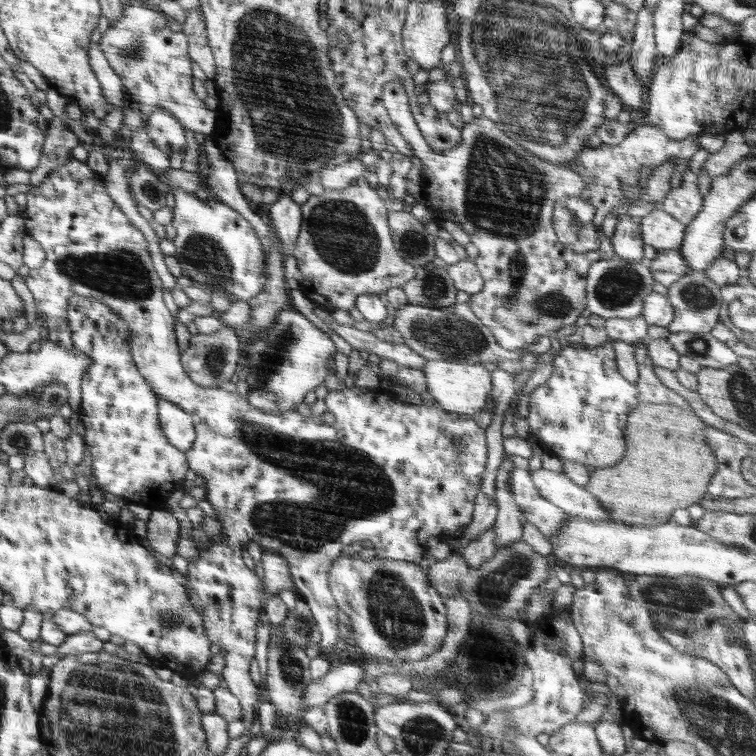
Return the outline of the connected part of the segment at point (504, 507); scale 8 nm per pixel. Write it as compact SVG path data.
M510 455L504 456L498 472L496 472L496 502L498 506L496 522L493 524L496 530L496 550L514 544L522 538L522 526L527 520L512 492L510 492L510 478L508 473L514 469Z

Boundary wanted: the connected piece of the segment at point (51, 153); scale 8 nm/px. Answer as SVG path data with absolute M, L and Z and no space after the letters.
M54 117L46 133L46 144L43 146L42 160L36 169L29 172L29 183L40 186L50 172L55 172L68 161L72 150L80 144L72 130L67 128L64 120Z

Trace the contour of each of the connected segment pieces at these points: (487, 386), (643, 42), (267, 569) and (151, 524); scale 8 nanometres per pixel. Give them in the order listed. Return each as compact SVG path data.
M427 361L422 368L428 386L428 393L437 401L436 404L445 411L460 415L473 416L486 406L492 393L492 377L484 363L463 363L462 361Z
M646 4L638 10L636 30L634 31L634 40L631 46L630 61L632 67L646 88L646 82L652 74L652 67L656 65L657 50L655 48L655 36L653 25L653 14Z
M264 550L261 562L264 568L263 586L267 595L277 595L284 588L292 590L295 585L290 574L291 567L280 552Z
M168 509L153 510L147 522L148 544L156 552L171 558L180 540L180 523Z

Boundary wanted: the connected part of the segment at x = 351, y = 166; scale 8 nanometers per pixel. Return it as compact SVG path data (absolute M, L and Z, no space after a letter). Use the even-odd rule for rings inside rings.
M353 155L348 162L322 169L318 173L324 190L340 190L351 186L363 175L367 175L367 166Z

